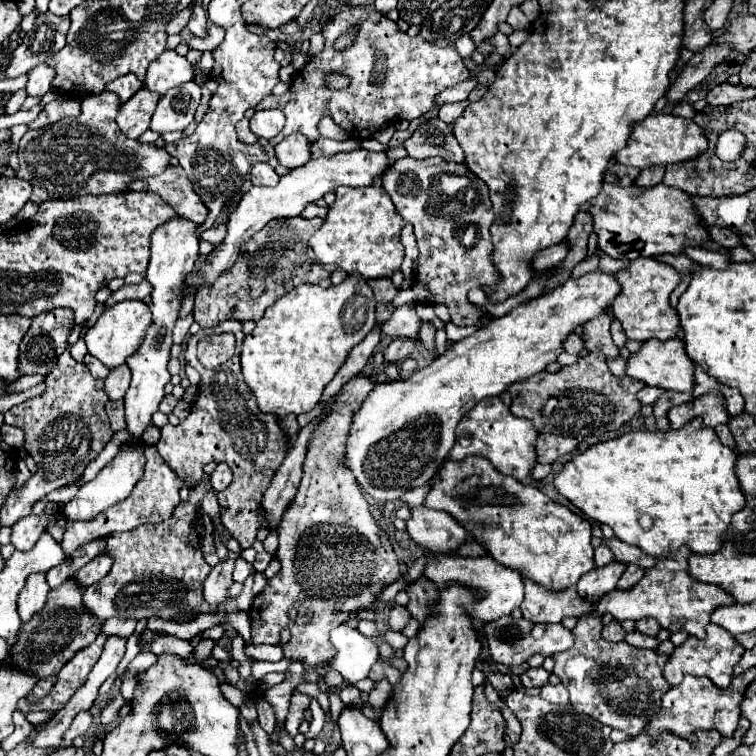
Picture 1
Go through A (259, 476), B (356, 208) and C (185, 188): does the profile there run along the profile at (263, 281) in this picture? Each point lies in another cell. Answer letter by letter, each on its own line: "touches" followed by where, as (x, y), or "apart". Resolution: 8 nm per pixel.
A: touches (221, 321)
B: touches (315, 231)
C: apart

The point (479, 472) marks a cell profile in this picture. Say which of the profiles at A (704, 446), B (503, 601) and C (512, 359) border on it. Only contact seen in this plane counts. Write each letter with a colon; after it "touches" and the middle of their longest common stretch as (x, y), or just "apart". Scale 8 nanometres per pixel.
A: touches (585, 516)
B: touches (507, 565)
C: touches (439, 467)

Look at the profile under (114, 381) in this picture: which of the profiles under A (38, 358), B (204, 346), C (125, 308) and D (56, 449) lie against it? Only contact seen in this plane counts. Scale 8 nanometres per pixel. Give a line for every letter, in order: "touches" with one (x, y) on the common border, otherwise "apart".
A: apart
B: apart
C: touches (117, 365)
D: touches (105, 391)

